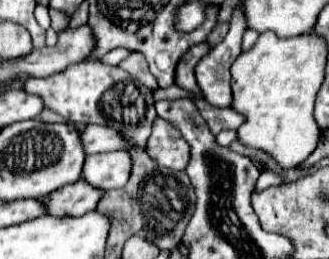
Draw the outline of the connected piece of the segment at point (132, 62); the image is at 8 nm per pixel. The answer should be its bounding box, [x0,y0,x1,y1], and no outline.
[118,52,158,88]

